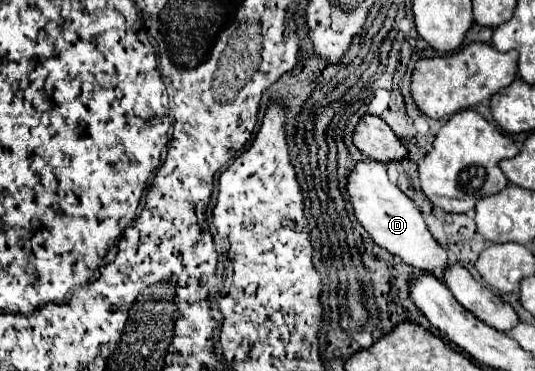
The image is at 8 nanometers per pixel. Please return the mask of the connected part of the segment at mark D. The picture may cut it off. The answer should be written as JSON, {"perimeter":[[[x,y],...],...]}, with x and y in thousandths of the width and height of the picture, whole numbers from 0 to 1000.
{"perimeter":[[[675,431],[675,437],[660,442],[660,453],[649,469],[645,523],[652,528],[664,593],[690,625],[690,636],[701,658],[727,674],[731,685],[750,690],[750,701],[772,722],[817,733],[836,717],[836,706],[839,706],[836,685],[817,658],[817,647],[806,636],[806,625],[798,620],[787,571],[742,507],[742,496],[735,496],[727,485],[723,458],[712,447],[712,437]]]}

